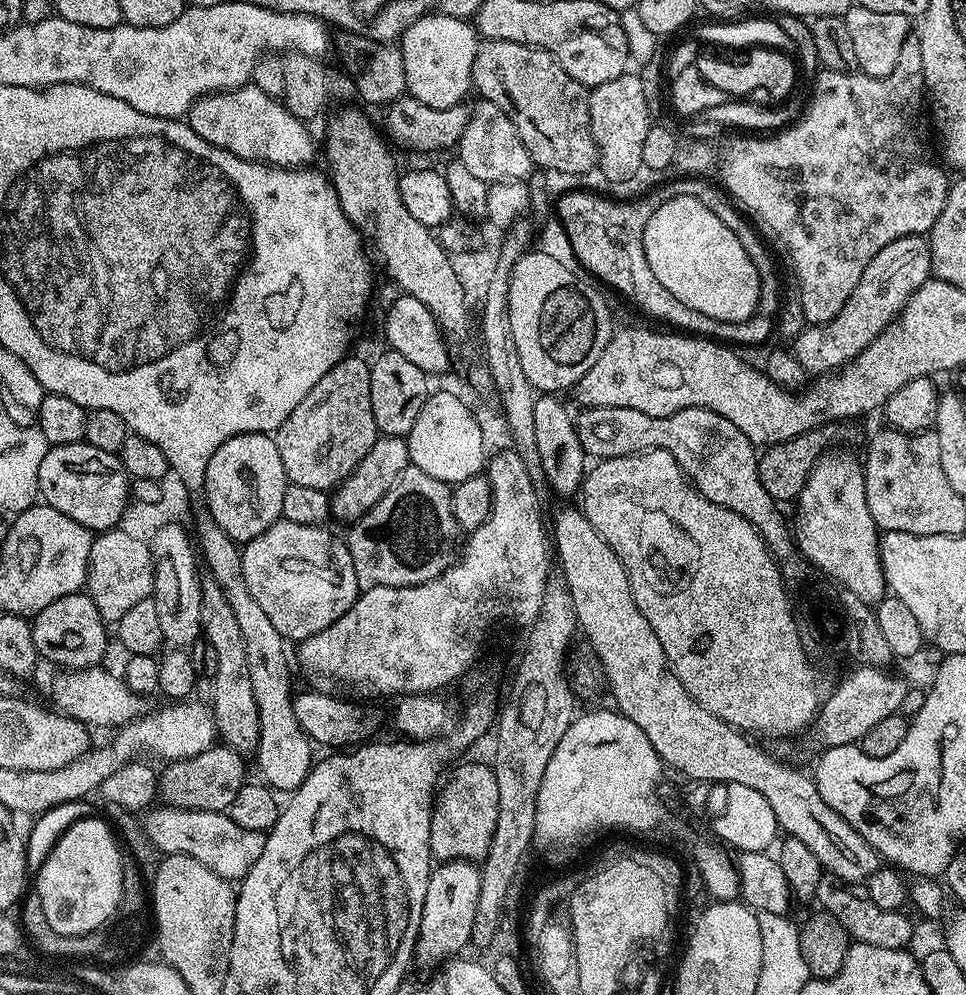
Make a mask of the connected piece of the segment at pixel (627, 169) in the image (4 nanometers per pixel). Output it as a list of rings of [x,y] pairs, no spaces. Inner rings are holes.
[[[625,74],[591,89],[588,105],[590,106],[592,137],[596,143],[598,153],[599,171],[604,171],[612,180],[630,179],[636,171],[641,171],[642,142],[646,139],[646,130],[650,126],[650,117],[647,112],[646,99],[639,75],[632,74],[631,76],[631,74]]]

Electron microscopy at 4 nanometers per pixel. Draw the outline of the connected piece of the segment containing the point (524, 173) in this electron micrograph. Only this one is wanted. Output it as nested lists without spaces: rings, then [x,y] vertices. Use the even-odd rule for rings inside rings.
[[[480,102],[480,105],[475,105],[472,108],[472,117],[458,145],[458,158],[465,164],[467,170],[470,170],[471,174],[480,178],[487,185],[506,182],[507,180],[527,181],[528,175],[534,172],[532,159],[522,142],[522,138],[518,136],[518,130],[514,126],[514,122],[510,122],[510,118],[505,112],[498,110],[498,106],[487,102]]]

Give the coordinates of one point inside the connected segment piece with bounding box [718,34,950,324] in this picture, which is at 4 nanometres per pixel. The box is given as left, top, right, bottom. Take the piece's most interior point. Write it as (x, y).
(851, 175)

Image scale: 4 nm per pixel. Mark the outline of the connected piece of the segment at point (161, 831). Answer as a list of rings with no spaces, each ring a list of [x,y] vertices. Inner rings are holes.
[[[169,806],[153,807],[143,817],[144,832],[158,846],[162,854],[179,854],[198,858],[214,874],[229,882],[239,882],[258,862],[264,849],[265,833],[242,830],[227,811],[207,812],[206,810],[182,809]],[[149,815],[149,816],[148,816]],[[148,816],[148,817],[147,817]]]

